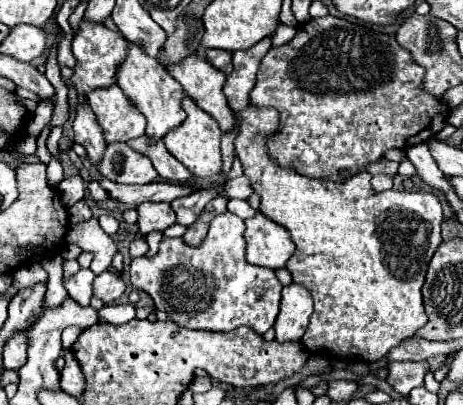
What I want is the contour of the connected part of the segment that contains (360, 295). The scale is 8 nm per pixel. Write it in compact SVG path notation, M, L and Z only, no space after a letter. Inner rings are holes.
M250 104L244 110L234 112L234 118L238 120L234 146L244 166L244 176L250 180L254 192L260 194L260 212L290 232L296 250L286 268L294 282L310 290L314 300L314 314L306 334L302 336L302 344L312 354L324 358L356 358L376 362L394 346L406 338L412 338L414 332L426 324L420 288L424 284L426 266L442 242L442 206L438 198L430 192L374 192L368 172L360 172L344 184L310 180L300 176L290 166L278 166L278 162L268 154L266 142L280 130L276 108L256 108Z

